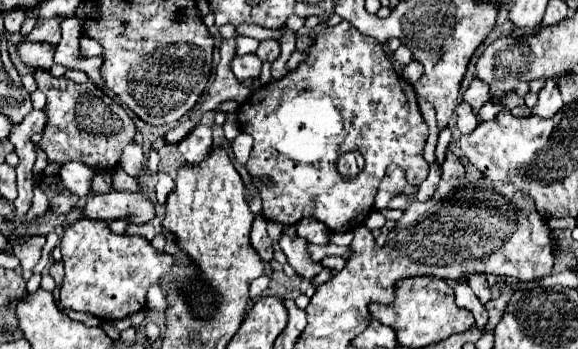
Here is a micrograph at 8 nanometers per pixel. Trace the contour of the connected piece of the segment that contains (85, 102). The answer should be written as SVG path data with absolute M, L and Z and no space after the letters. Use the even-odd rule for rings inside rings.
M34 70L34 78L38 90L42 90L48 98L46 102L46 130L40 140L40 148L48 154L52 162L66 164L70 160L80 160L94 168L96 172L112 172L112 168L120 162L120 154L124 146L134 142L136 126L128 114L128 110L108 96L104 90L96 88L92 82L76 84L68 78L54 78L48 70ZM104 132L104 142L102 142Z

